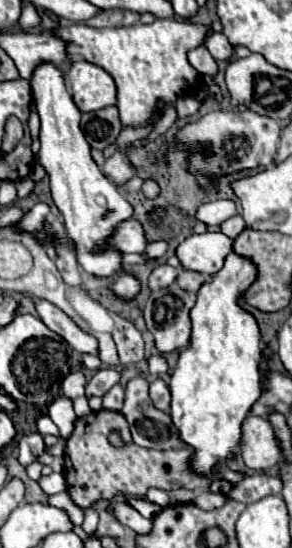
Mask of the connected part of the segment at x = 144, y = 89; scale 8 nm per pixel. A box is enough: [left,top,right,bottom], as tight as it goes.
[56,18,208,126]

